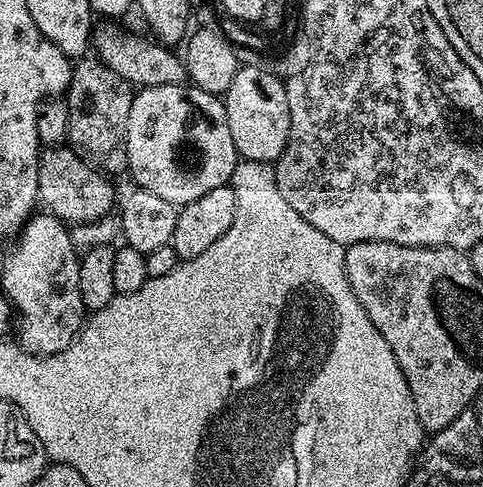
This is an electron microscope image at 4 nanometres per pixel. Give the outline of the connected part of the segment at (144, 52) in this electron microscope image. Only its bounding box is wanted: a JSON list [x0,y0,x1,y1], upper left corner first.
[91,21,186,88]

